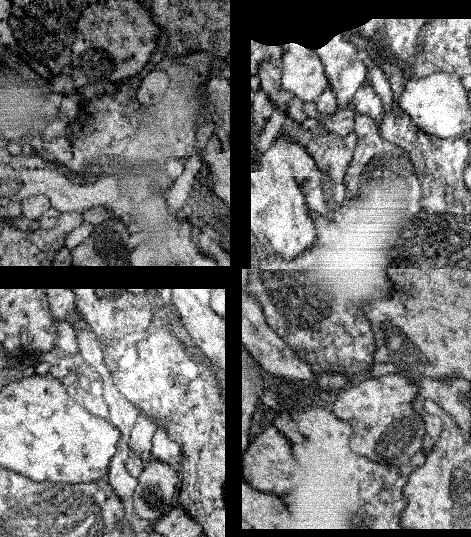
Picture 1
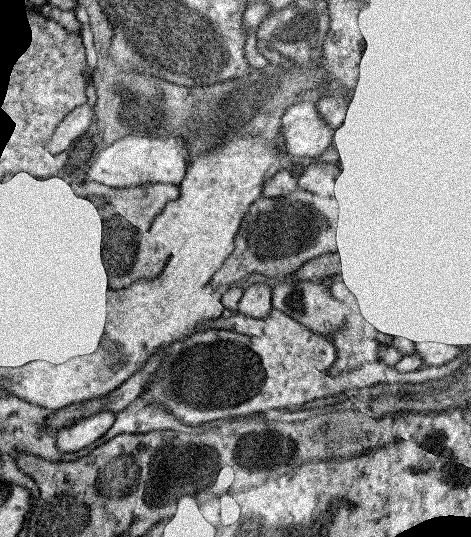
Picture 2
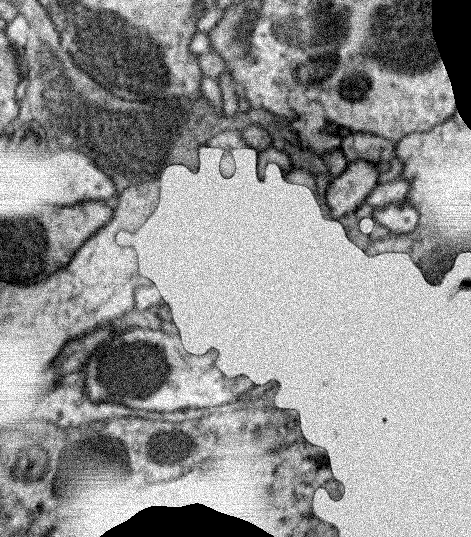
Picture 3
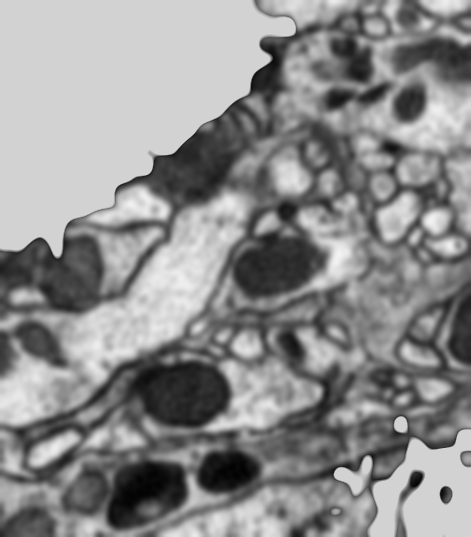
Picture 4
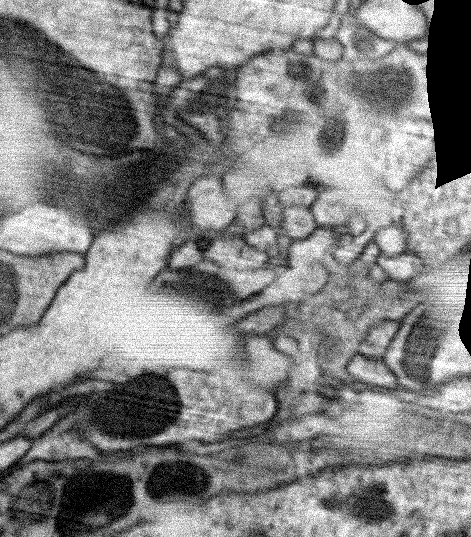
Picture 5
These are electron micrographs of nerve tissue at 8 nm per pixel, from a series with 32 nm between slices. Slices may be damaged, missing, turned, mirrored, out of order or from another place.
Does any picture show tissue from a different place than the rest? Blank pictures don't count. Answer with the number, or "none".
1

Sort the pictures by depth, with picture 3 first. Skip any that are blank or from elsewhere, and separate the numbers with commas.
3, 4, 5, 2

